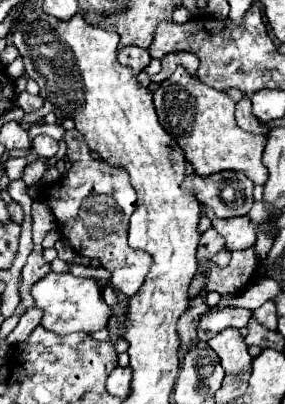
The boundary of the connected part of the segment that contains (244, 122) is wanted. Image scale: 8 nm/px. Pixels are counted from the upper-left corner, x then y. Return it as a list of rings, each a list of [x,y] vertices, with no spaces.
[[[244,97],[242,101],[236,103],[236,123],[244,129],[244,131],[250,131],[250,133],[256,133],[256,135],[268,135],[268,125],[262,125],[258,119],[254,119],[252,111],[250,111],[250,99]]]

